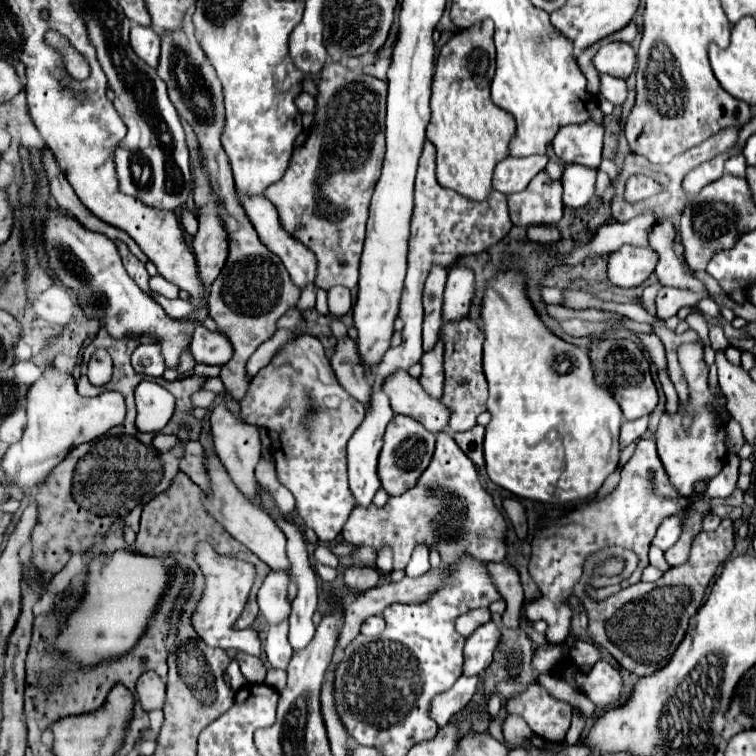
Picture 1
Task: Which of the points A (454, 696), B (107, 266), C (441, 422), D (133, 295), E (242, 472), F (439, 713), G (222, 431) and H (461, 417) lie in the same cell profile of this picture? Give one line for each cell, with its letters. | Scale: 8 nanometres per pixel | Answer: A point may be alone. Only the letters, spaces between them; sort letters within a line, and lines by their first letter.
A F
B D
C
E G
H

